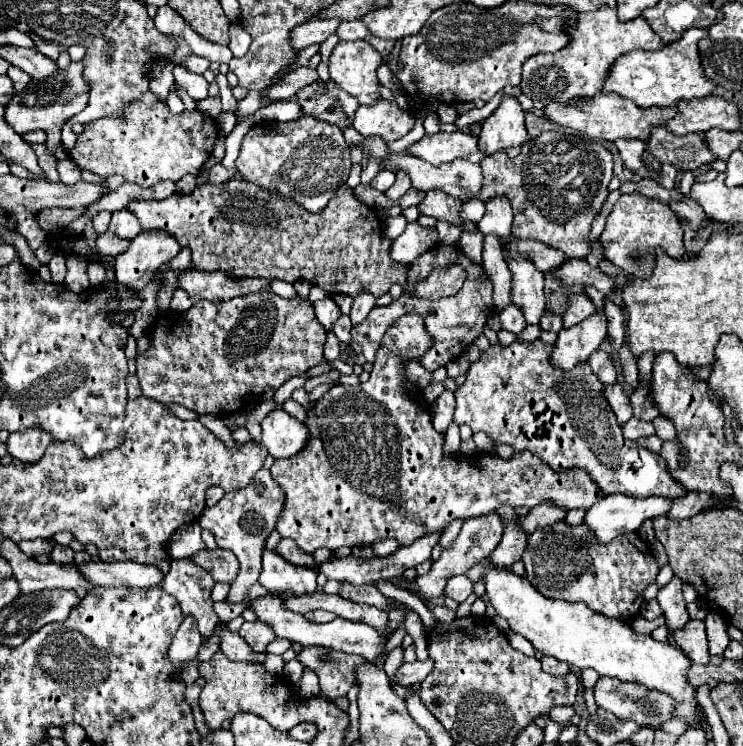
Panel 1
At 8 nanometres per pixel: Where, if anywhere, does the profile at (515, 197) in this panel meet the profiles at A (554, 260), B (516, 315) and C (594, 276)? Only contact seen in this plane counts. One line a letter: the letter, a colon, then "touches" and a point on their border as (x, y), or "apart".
A: touches (544, 244)
B: apart
C: touches (577, 258)

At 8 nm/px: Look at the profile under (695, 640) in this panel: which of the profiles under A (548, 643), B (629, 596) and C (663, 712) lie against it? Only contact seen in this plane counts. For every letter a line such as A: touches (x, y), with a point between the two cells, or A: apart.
A: touches (682, 651)
B: apart
C: apart

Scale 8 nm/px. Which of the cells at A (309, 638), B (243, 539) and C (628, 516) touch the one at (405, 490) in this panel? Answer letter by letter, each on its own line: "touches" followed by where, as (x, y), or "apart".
A: apart
B: touches (284, 494)
C: touches (595, 502)

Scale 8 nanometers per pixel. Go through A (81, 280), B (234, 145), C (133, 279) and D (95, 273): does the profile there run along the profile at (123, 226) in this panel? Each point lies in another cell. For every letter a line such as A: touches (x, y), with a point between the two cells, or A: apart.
A: apart
B: apart
C: touches (136, 236)
D: apart

